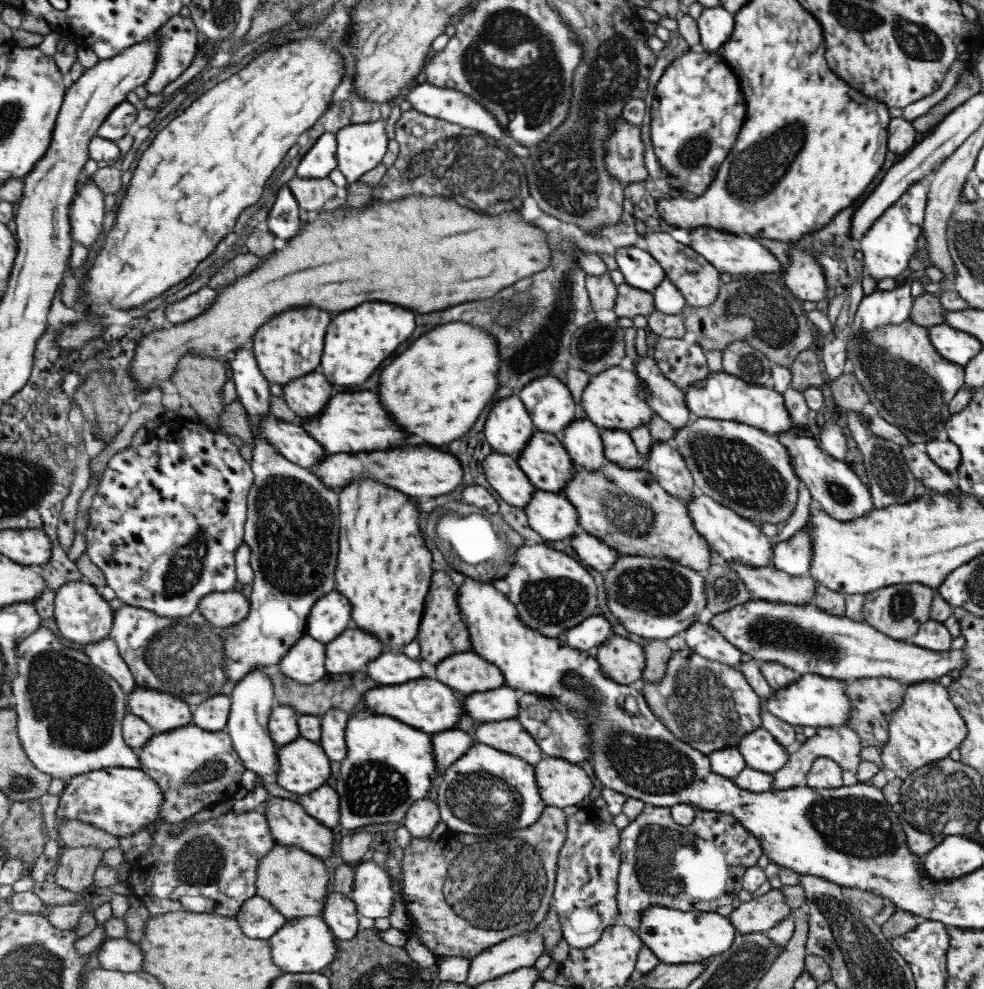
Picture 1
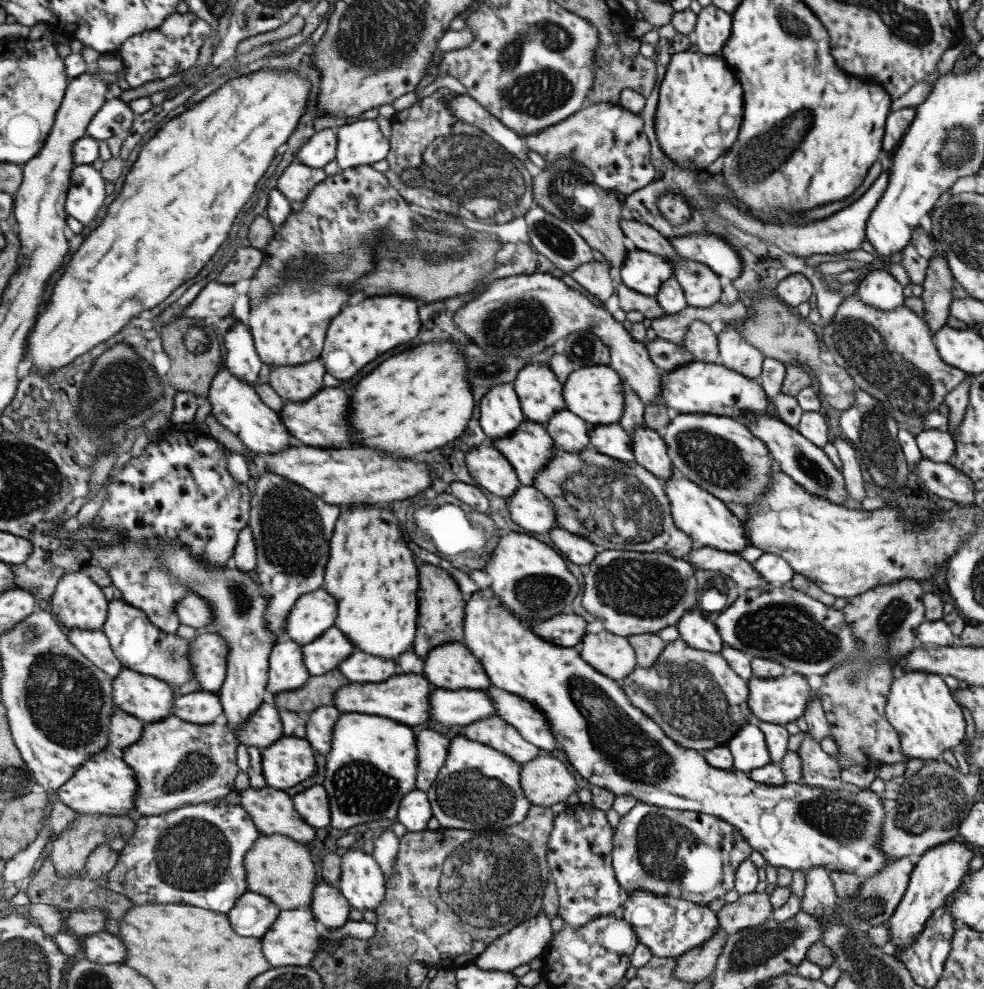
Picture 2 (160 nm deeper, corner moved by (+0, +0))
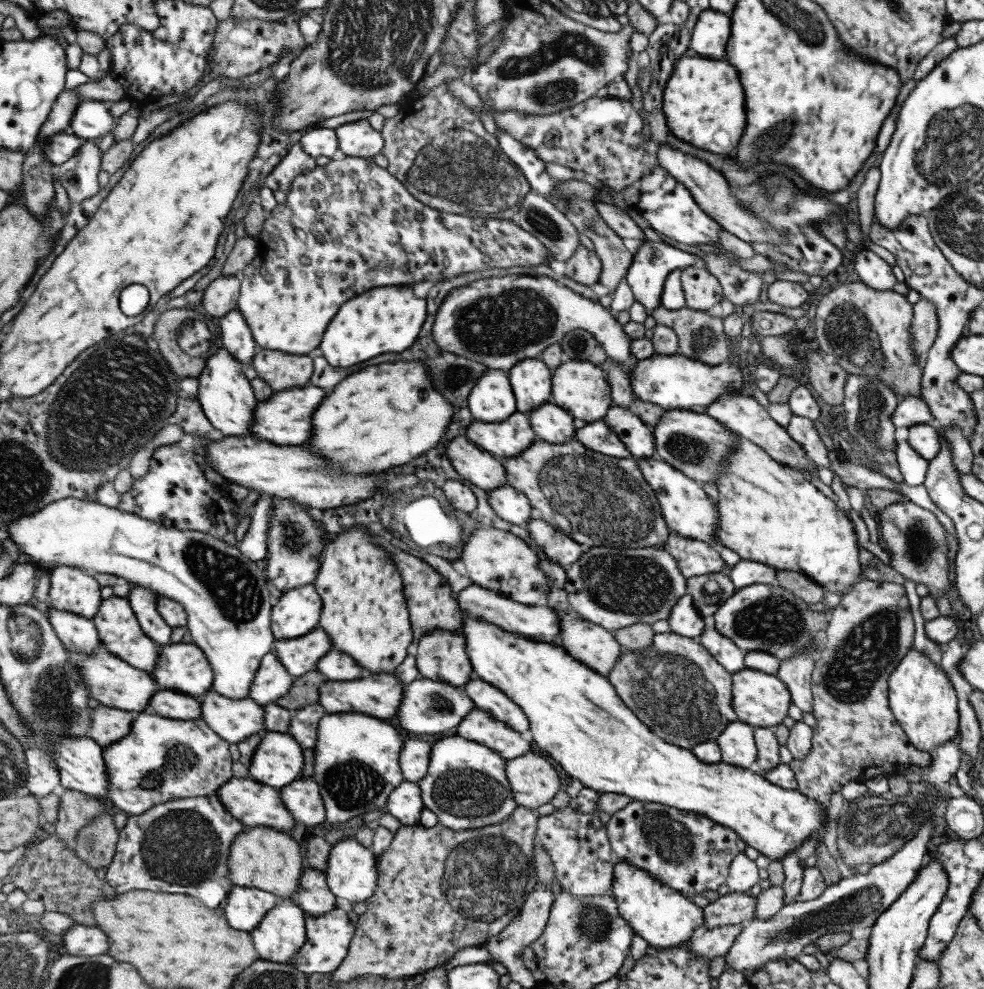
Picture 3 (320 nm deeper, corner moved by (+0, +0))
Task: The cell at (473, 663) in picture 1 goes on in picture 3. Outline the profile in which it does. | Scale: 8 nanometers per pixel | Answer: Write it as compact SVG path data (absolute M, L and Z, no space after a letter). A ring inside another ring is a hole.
M447 630L425 633L417 641L414 658L419 677L454 687L474 678L462 634Z

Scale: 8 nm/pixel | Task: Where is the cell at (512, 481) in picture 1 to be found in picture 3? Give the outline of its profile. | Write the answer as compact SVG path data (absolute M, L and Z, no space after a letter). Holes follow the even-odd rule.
M465 436L452 438L444 446L449 464L467 484L484 491L505 485L505 471L501 460L481 450Z

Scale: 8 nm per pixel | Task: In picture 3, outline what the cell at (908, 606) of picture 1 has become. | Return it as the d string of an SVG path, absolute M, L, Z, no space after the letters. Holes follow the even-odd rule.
M863 579L841 595L827 621L825 642L810 674L810 713L815 719L811 748L801 760L791 759L788 762L788 767L794 772L796 790L811 800L818 800L825 807L829 804L829 796L839 791L846 782L863 783L867 779L887 777L897 772L897 766L913 764L924 768L930 763L932 755L931 750L917 750L908 741L888 707L886 680L903 655L912 648L914 635L914 623L903 585Z

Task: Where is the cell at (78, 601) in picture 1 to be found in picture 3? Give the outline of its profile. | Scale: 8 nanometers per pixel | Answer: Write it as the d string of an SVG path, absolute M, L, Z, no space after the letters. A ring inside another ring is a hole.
M54 565L49 568L50 598L48 606L95 618L102 608L102 586L94 577L77 567Z

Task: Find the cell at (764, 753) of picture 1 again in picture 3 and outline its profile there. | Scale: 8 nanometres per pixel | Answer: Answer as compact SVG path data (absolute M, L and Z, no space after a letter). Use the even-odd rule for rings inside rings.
M730 722L714 740L720 750L721 762L731 766L752 769L756 759L756 748L752 726L744 722Z

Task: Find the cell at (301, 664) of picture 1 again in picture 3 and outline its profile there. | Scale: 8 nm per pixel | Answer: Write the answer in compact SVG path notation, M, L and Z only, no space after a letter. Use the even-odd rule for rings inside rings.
M272 651L262 660L253 689L250 690L250 697L263 706L275 703L289 692L295 678L287 672L277 653Z

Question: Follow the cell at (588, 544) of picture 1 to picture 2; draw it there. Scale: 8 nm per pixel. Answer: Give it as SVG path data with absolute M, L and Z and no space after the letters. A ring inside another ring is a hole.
M558 526L550 528L547 531L547 536L552 547L561 556L565 556L569 562L579 566L590 563L597 551L601 550L596 544L585 538L579 538Z

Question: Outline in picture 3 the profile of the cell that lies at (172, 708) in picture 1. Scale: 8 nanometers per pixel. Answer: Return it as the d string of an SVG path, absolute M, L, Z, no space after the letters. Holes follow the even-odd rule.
M101 645L92 655L70 651L69 653L70 660L78 666L82 680L88 686L90 697L105 706L137 713L148 712L154 694L167 689L163 688L149 671L131 666L131 663L111 654L105 645Z

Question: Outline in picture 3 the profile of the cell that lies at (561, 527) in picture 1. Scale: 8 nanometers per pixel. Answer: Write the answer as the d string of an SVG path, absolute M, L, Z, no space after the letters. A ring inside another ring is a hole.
M503 485L495 490L485 491L487 494L487 504L491 510L503 520L511 524L525 524L529 519L530 504L525 495L517 490Z

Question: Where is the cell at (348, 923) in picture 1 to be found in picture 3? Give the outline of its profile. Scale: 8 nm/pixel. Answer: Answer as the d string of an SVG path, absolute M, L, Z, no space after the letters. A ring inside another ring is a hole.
M319 869L303 870L299 892L291 901L297 903L307 914L322 917L337 906L337 896L327 885L327 873Z

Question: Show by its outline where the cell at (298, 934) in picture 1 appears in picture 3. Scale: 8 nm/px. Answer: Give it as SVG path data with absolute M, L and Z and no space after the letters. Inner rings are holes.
M280 901L251 933L259 957L283 964L295 962L302 946L309 941L306 916L307 912L297 903Z

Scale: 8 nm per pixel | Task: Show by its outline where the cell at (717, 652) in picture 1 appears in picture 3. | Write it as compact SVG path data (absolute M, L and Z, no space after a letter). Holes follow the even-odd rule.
M685 593L679 597L672 606L666 622L669 629L679 636L695 639L706 625L692 602L692 596Z

